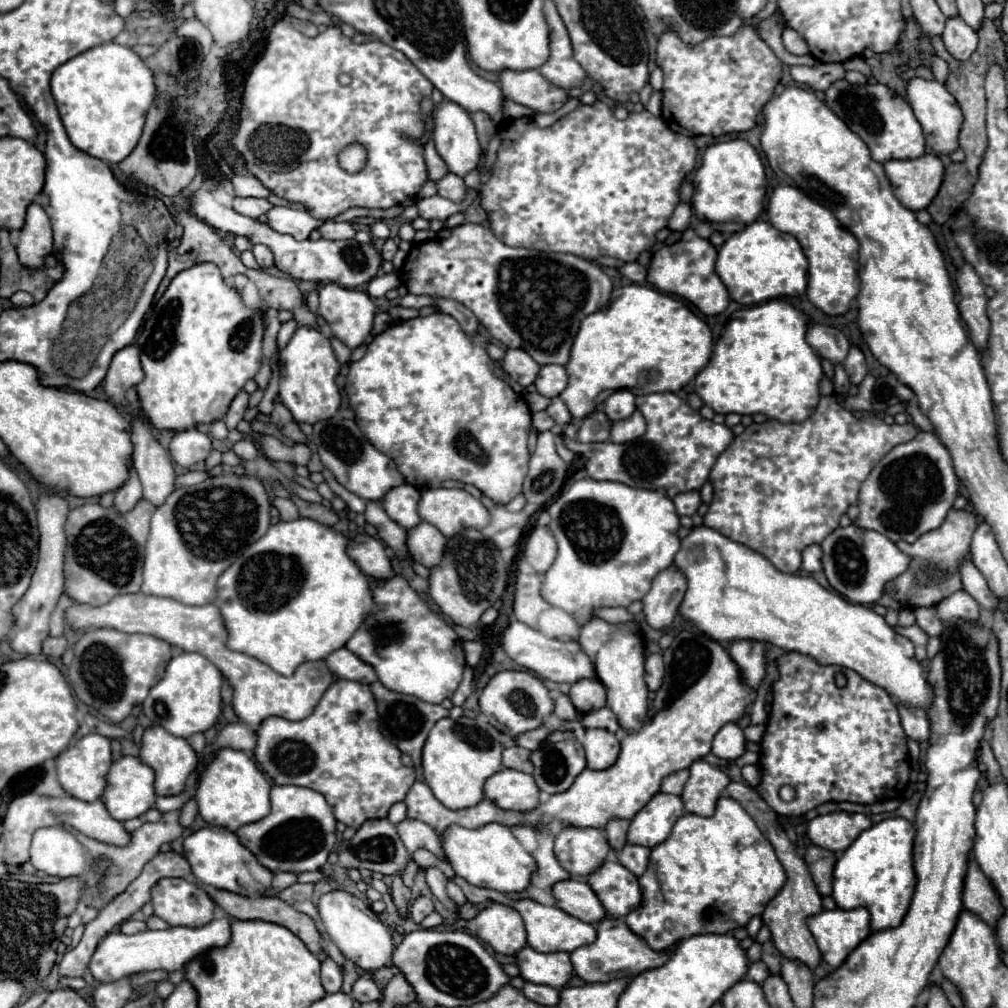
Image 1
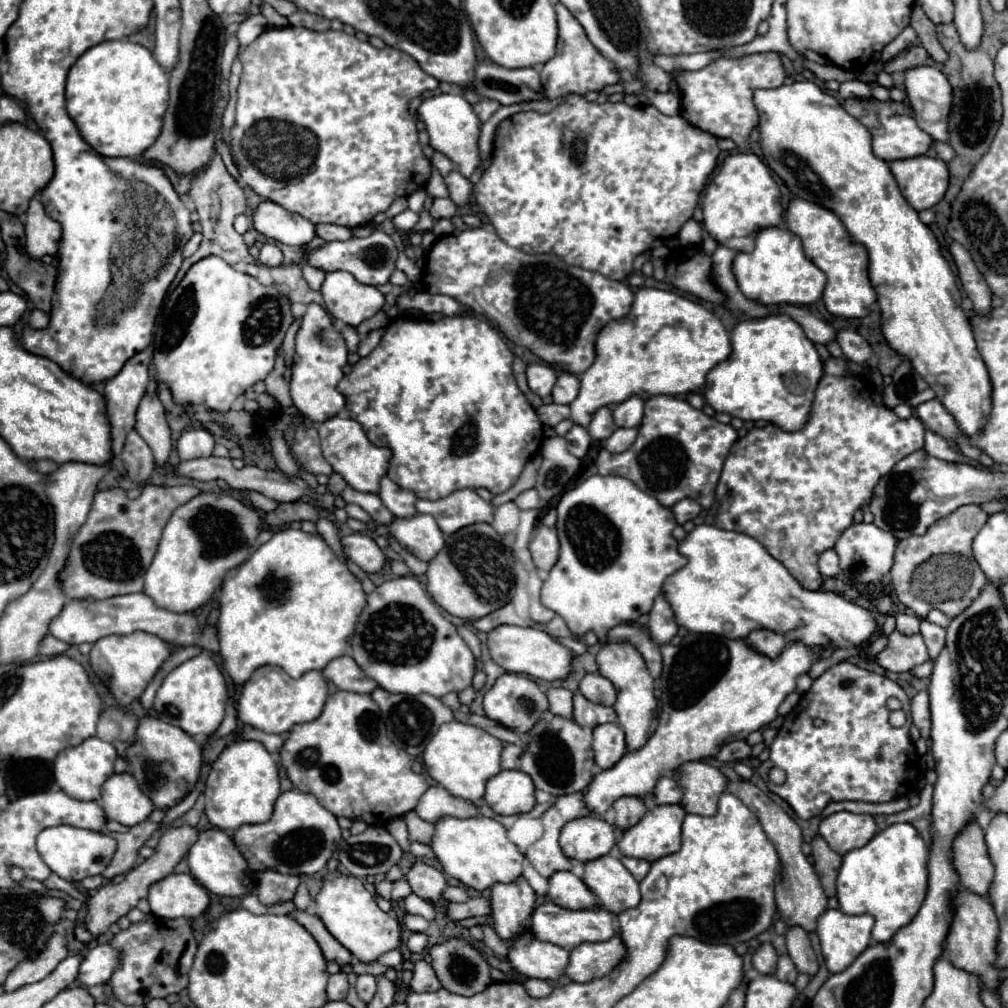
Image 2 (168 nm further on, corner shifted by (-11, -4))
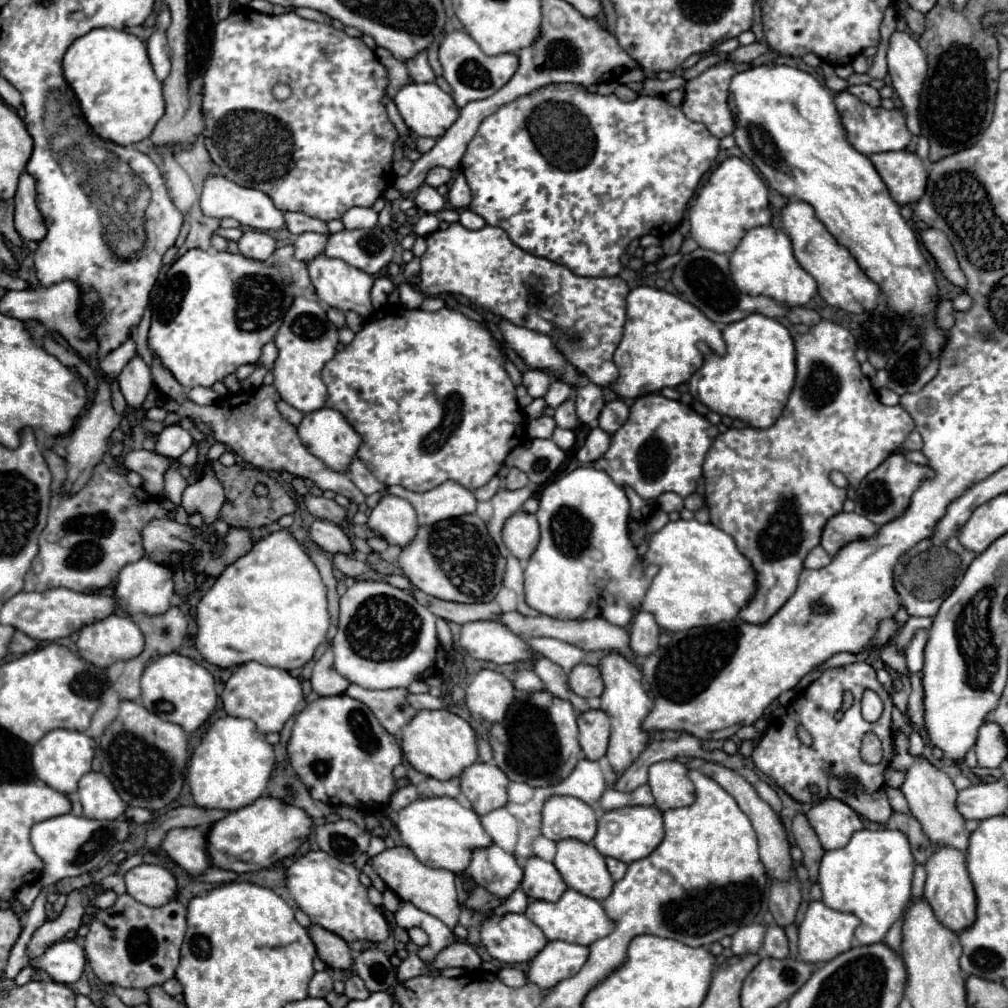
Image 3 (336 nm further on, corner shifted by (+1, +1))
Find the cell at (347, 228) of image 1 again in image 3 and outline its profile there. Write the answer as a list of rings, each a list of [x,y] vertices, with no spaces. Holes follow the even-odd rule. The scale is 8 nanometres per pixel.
[[[286,213],[286,229],[294,235],[300,235],[300,233],[306,233],[306,231],[328,235],[326,223],[320,221],[320,219],[308,217],[306,213]]]

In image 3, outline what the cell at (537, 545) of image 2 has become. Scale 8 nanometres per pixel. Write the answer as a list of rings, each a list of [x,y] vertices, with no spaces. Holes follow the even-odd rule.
[[[518,511],[506,521],[502,539],[514,557],[528,561],[528,557],[532,557],[536,551],[536,541],[540,541],[540,527],[536,525],[536,517],[526,511]]]

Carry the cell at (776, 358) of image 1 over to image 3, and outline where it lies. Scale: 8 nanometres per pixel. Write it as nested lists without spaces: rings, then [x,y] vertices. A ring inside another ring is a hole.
[[[760,313],[724,327],[726,355],[706,353],[704,365],[690,379],[690,395],[710,411],[746,421],[752,427],[766,429],[784,411],[794,379],[796,349],[790,331],[778,321]]]

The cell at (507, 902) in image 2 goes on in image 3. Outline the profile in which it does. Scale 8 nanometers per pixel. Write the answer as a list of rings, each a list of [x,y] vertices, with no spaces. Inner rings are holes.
[[[498,845],[476,849],[466,875],[470,875],[478,887],[504,899],[508,899],[522,881],[522,869],[516,865],[516,859]]]

